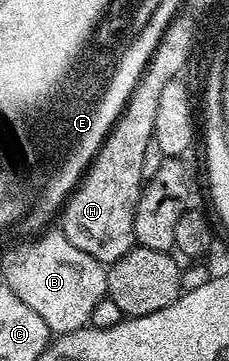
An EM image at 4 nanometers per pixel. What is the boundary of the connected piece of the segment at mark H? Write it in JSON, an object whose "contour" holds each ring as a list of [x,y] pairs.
{"contour":[[[184,43],[175,47],[177,49],[168,54],[164,51],[156,53],[58,217],[58,229],[66,239],[105,267],[125,257],[136,245],[134,215],[146,181],[142,177],[145,146],[154,136],[154,119],[158,119],[158,99],[162,96],[162,89],[179,74],[176,72],[180,69],[180,57],[186,56],[189,48]]]}

